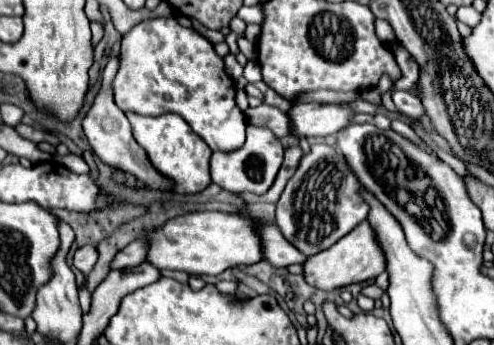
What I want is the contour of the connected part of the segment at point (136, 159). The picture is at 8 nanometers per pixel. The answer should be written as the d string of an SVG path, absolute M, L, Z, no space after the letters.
M110 57L104 71L102 71L102 89L94 101L94 105L90 107L90 111L86 113L84 121L82 121L82 129L84 129L84 135L88 137L90 141L90 147L92 151L108 165L112 167L118 167L122 171L128 171L132 175L136 175L140 181L144 181L150 189L172 189L172 181L168 181L164 175L160 175L148 161L144 149L134 141L132 137L132 129L130 129L130 123L126 119L126 115L114 105L112 101L112 79L116 75L116 69L118 69L118 57Z

